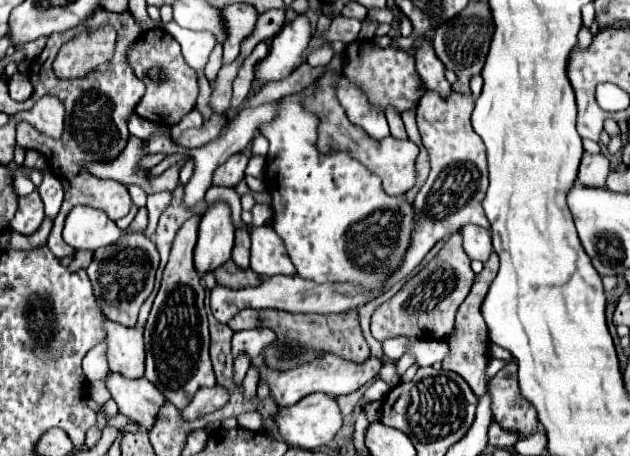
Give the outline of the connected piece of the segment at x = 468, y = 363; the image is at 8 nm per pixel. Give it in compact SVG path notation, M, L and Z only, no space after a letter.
M493 252L489 256L489 260L485 262L485 268L475 276L475 282L473 282L473 288L469 292L469 296L463 300L463 304L459 306L457 310L457 332L455 336L449 340L449 348L451 348L451 354L443 360L443 368L445 370L451 370L451 372L457 372L467 384L471 384L471 390L475 392L475 396L483 396L483 368L487 366L487 360L489 360L489 336L487 336L487 326L485 326L485 320L481 316L481 304L483 304L483 298L489 290L489 284L493 282L493 278L497 276L497 270L499 270L499 258L497 254Z

